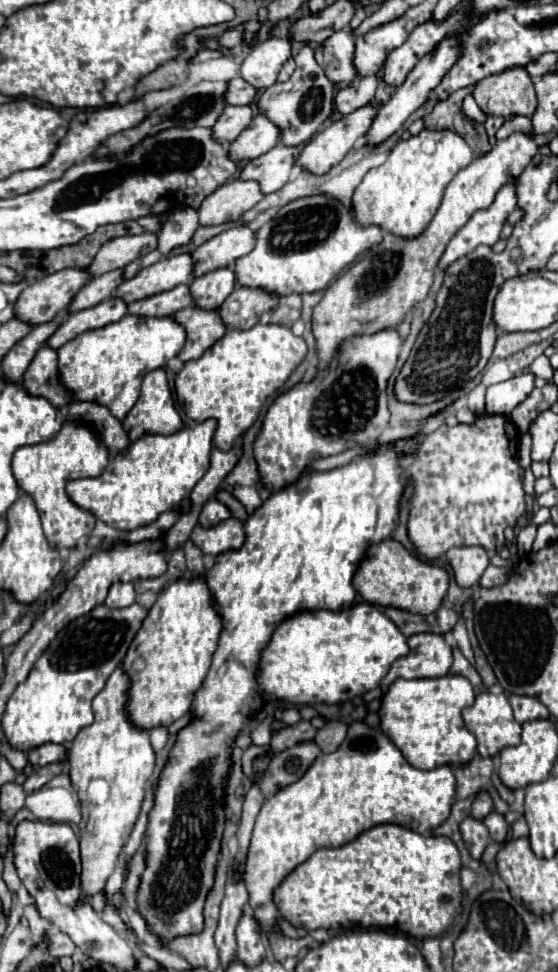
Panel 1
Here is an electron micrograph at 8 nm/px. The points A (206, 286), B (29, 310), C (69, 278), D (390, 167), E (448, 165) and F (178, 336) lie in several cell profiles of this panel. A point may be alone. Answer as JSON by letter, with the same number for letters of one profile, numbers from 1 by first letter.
{"A":1,"B":2,"C":2,"D":3,"E":3,"F":4}

